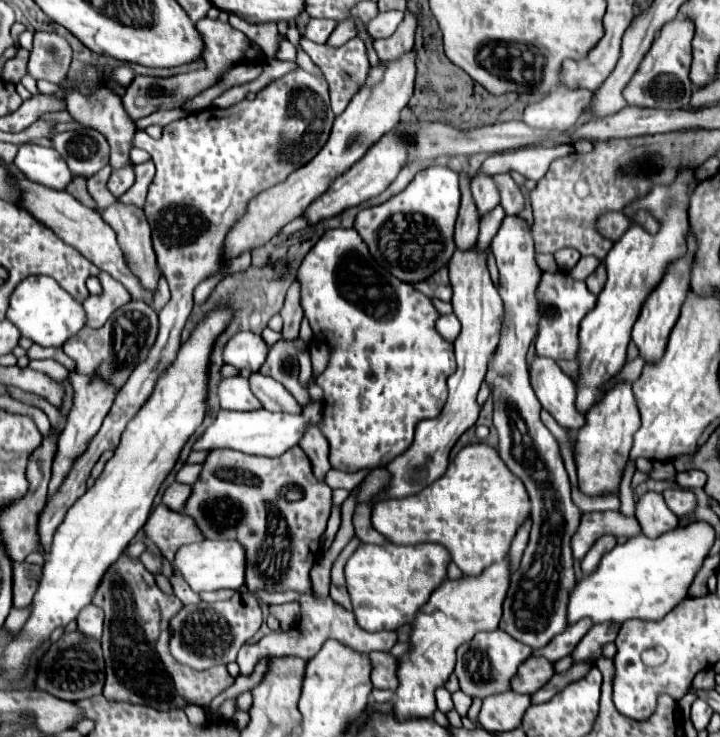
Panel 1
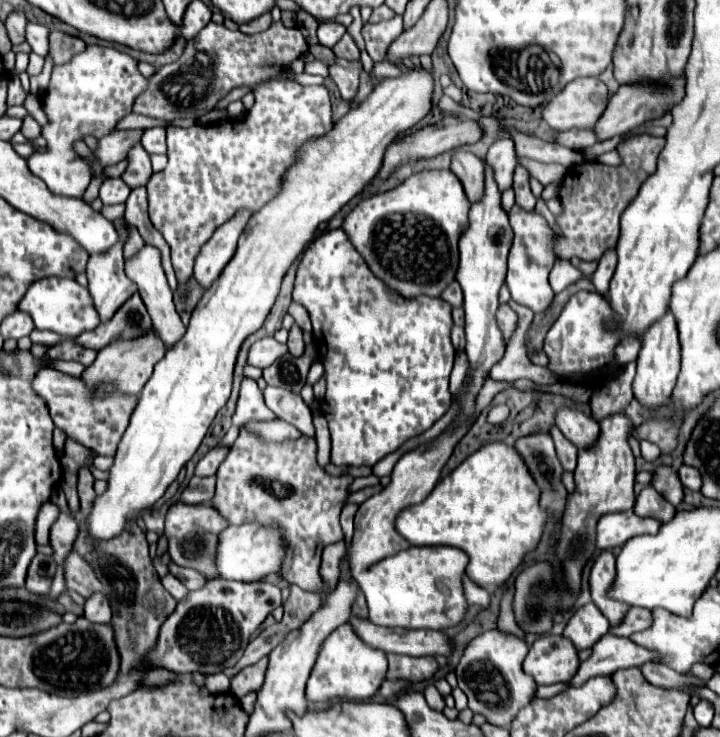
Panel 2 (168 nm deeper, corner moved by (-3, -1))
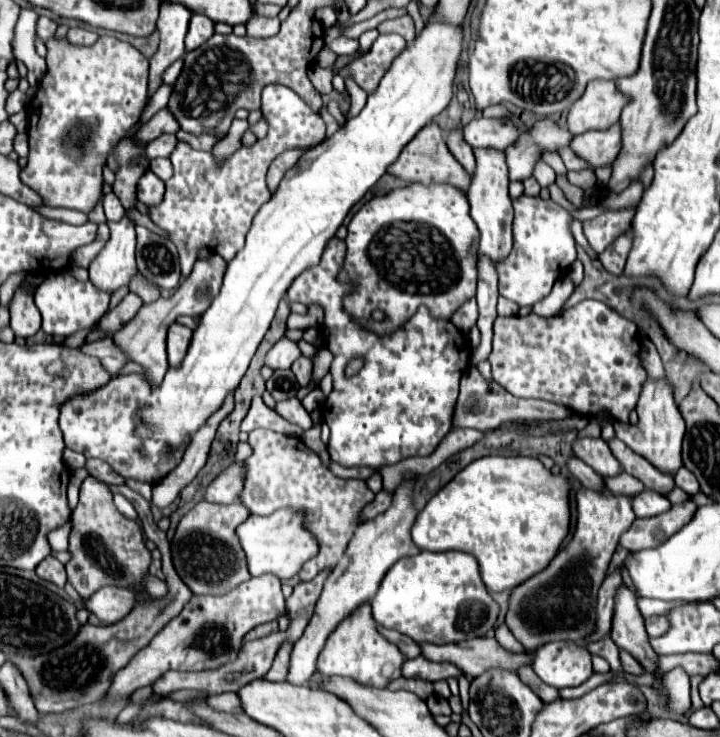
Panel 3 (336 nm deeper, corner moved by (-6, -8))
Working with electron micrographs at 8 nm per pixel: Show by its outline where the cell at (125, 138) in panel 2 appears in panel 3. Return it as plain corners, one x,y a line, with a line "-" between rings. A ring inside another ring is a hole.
165,107
161,111
157,111
139,131
137,131
137,139
143,143
153,141
155,137
163,135
163,133
177,133
181,127
177,123
177,119
171,115
171,111

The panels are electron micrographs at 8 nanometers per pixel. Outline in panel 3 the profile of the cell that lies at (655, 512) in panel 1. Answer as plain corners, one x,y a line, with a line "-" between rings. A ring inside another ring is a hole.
643,489
641,493
637,493
631,499
631,505
633,505
635,517
655,517
655,515
671,509
671,503
667,499
663,499
663,495
655,493
651,489

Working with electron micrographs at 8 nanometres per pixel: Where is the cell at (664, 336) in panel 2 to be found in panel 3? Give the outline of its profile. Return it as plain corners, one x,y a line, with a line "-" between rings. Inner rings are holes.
647,379
641,391
641,397
639,397
639,403
637,403
637,413
639,413
639,421
636,425
614,421
615,435
635,453
651,461
659,471
665,471
667,475
675,475
675,471
683,465
681,463
681,441
685,435
685,421
679,415
679,409
673,401
671,383
667,379
659,379
659,381

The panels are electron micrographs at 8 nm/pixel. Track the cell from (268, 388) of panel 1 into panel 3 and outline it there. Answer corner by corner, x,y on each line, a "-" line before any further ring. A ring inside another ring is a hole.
293,397
293,399
285,399
285,401
279,401
277,407
275,407
275,411
277,411
281,417
285,417
287,421
297,423
297,425
303,427
303,429
309,429
309,427
311,427
311,417
309,417
309,413
303,409
301,401
295,399
295,397

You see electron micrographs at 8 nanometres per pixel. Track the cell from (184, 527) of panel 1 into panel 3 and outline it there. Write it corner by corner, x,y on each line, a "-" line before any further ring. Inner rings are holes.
201,501
181,519
171,541
171,555
177,575
193,595
223,595
235,589
239,583
251,579
243,547
235,533
235,529
249,515
251,513
243,503
219,505

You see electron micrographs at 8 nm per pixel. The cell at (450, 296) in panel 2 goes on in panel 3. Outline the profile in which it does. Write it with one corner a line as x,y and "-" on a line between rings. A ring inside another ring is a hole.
469,299
467,303
463,303
463,307
451,317
451,323
455,327
459,327
463,333
469,333
469,329
477,323
477,303
475,303
475,299

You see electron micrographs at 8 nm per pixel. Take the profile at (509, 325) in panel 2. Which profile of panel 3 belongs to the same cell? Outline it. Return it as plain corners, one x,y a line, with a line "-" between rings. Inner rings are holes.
581,301
555,317
539,317
529,313
525,317
497,317
493,327
493,349
489,355
493,379
515,397
545,399
569,407
581,415
607,413
615,421
629,421
629,411
637,405
639,391
647,381
647,373
639,359
641,335
633,321
621,317
617,311
601,301

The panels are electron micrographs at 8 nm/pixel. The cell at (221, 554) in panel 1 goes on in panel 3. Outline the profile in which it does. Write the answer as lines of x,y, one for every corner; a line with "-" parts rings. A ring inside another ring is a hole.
283,507
277,509
275,513
261,517
261,515
251,515
245,523
239,525
237,535
243,543
243,551
249,561
249,571
253,577
265,575
265,573
275,573
279,579
287,581
299,573
299,569
319,553
319,543
315,535
305,529
303,513
295,511
293,507

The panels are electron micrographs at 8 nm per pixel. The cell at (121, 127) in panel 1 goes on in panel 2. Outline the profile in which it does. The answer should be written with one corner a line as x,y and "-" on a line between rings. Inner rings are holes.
136,142
128,156
128,166
122,174
122,180
130,186
130,188
138,188
138,186
144,186
148,182
148,176
152,176
152,168
150,168
150,156
148,152
144,150
144,146
140,142

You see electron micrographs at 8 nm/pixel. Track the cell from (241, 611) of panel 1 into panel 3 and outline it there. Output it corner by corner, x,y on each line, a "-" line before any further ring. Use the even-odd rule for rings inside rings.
273,573
253,577
241,583
237,589
225,595
193,595
183,611
151,639
151,643
131,659
131,663
121,669
111,685
109,699
115,701
121,695
129,695
139,687
155,683
165,671
201,671
217,669
231,663
239,655
241,639
253,627
281,617
285,611
285,599
281,593
281,579

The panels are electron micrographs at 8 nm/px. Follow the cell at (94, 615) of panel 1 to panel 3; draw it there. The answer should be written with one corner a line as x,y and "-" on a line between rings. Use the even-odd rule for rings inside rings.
103,587
99,589
87,603
85,607
93,611
101,621
107,623
117,623
123,619
135,605
135,595
131,589
123,587

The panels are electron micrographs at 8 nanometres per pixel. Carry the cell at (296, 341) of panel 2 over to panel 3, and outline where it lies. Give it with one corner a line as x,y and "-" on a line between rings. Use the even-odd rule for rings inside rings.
299,357
291,365
291,371
295,373
295,377
297,377
297,381
299,381
301,387
307,387
311,383
311,371
313,371
313,367
311,367
311,361
307,357

